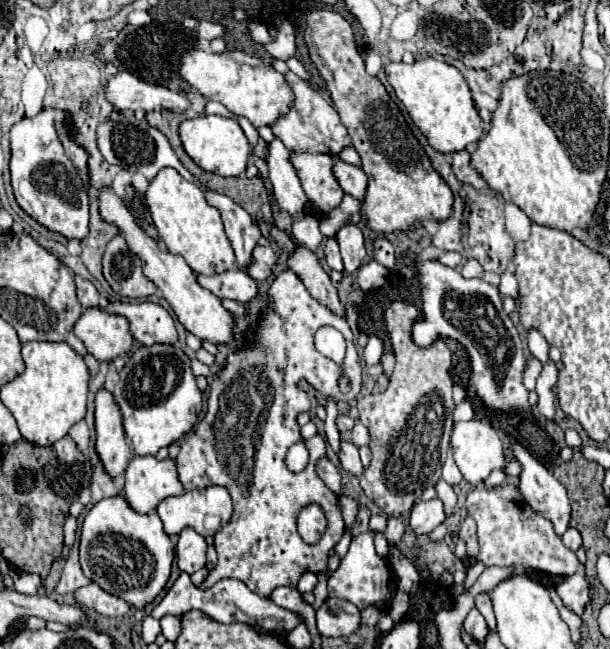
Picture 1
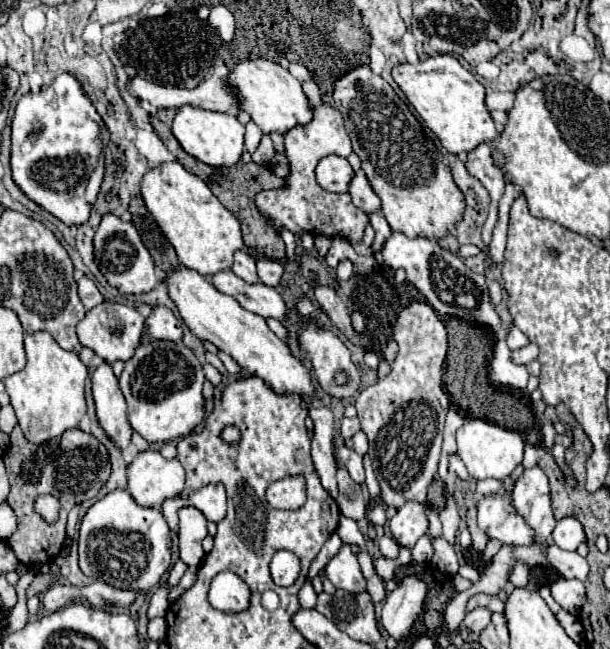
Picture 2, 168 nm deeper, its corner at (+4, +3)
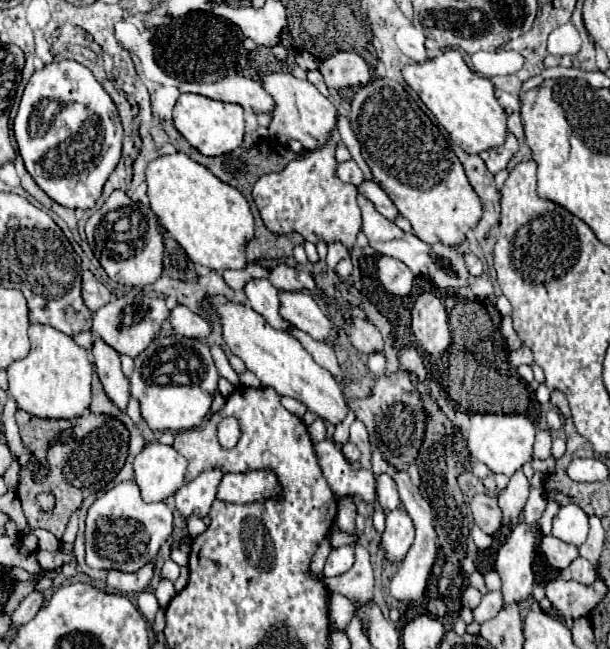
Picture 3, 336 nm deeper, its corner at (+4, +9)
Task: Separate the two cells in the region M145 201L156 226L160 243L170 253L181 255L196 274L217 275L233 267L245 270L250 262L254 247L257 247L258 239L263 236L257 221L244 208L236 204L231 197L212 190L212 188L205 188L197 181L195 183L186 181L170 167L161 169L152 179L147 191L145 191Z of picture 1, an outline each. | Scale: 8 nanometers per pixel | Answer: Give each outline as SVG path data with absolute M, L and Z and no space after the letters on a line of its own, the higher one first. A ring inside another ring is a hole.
M166 167L150 182L145 201L163 247L181 255L194 273L217 275L236 267L236 259L219 210L208 205L203 188L197 181L186 181L176 170Z
M203 188L208 205L219 210L224 230L235 253L236 267L245 270L250 262L254 247L263 235L253 219L244 208L236 204L231 197L223 195L212 188Z

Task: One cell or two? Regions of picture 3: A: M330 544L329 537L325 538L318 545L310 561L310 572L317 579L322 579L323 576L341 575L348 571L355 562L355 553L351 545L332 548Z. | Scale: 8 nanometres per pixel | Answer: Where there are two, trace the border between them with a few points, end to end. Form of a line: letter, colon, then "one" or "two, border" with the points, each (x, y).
A: two, border (333, 548), (324, 562), (323, 575)

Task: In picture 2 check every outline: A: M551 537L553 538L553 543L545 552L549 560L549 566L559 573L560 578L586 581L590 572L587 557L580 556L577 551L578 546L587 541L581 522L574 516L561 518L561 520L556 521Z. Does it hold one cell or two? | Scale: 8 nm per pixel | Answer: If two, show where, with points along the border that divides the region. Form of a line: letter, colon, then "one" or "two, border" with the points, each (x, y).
A: two, border (552, 543), (555, 543), (561, 549), (576, 551)

